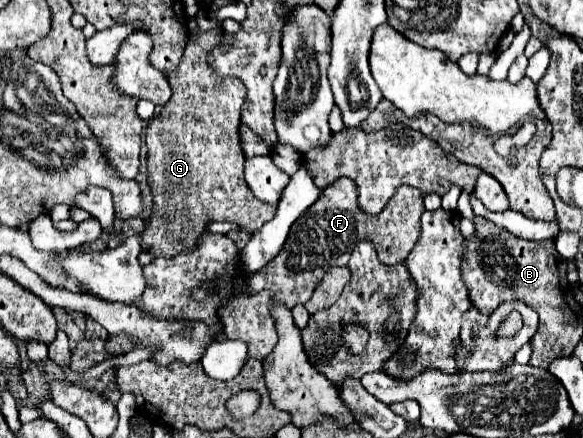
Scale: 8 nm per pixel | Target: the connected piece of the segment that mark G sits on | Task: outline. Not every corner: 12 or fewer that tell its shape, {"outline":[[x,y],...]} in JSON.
{"outline":[[188,42],[146,128],[154,194],[142,266],[212,220],[254,234],[276,208],[244,180],[246,86]]}

